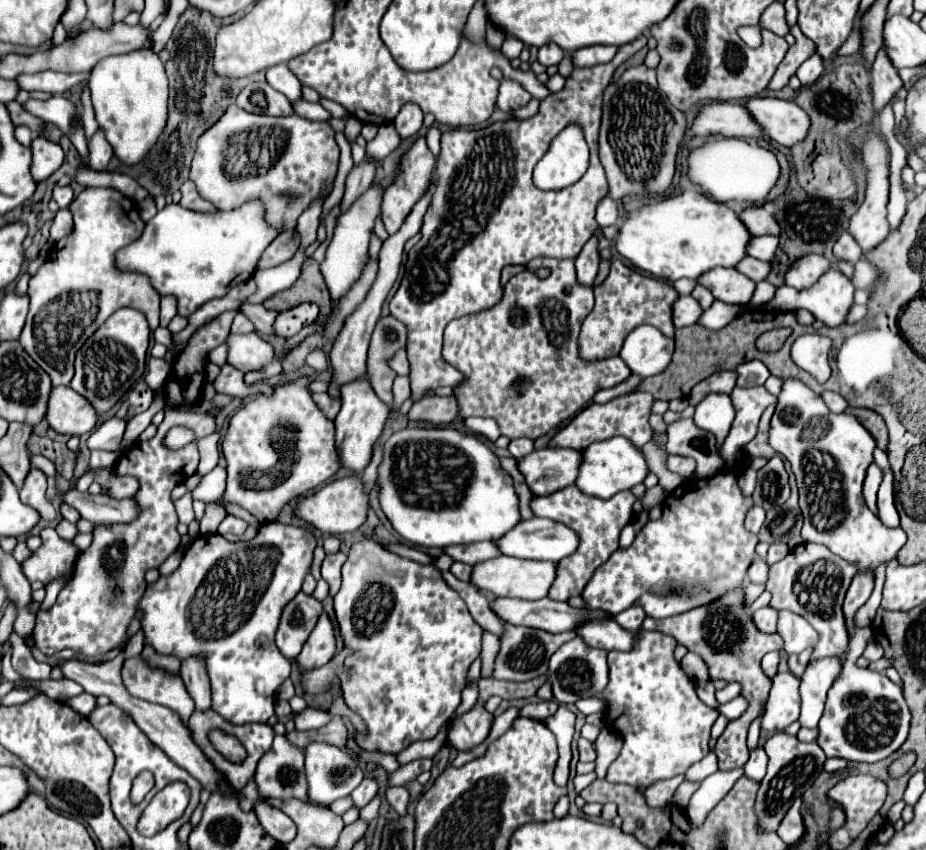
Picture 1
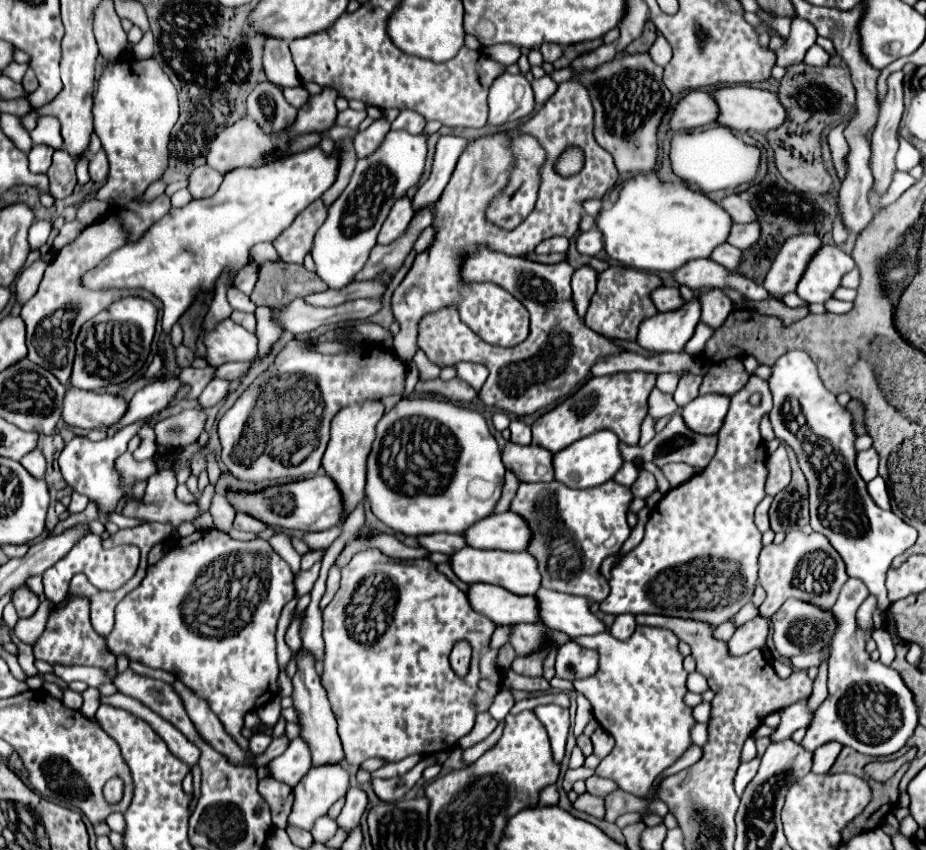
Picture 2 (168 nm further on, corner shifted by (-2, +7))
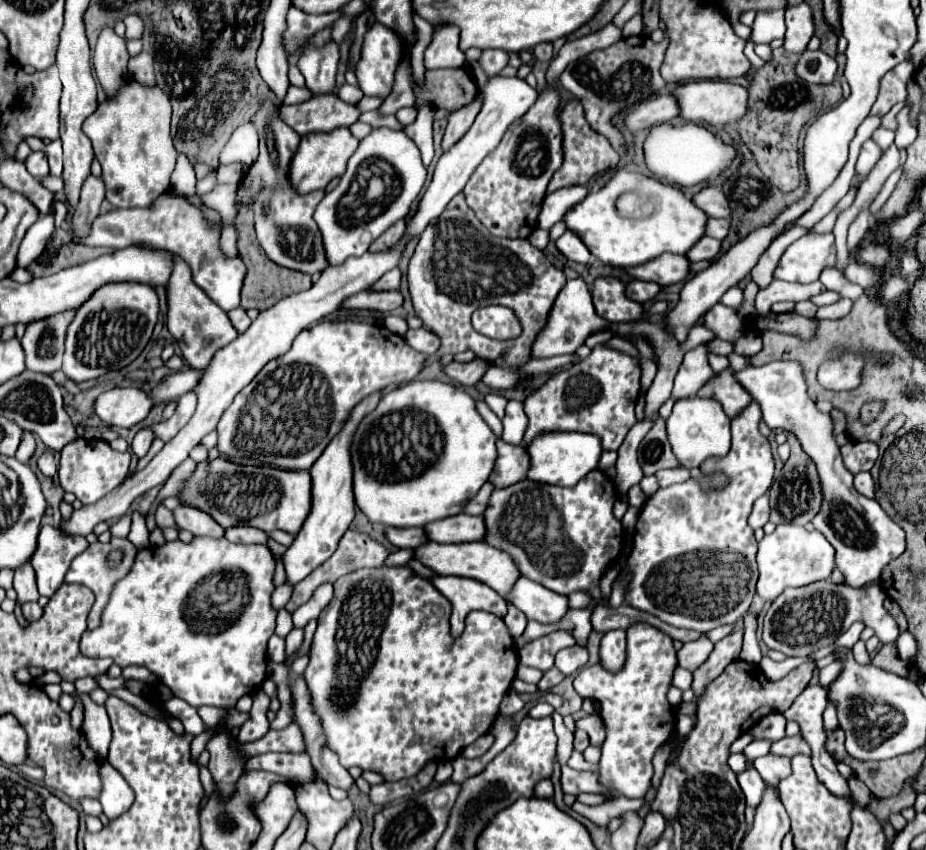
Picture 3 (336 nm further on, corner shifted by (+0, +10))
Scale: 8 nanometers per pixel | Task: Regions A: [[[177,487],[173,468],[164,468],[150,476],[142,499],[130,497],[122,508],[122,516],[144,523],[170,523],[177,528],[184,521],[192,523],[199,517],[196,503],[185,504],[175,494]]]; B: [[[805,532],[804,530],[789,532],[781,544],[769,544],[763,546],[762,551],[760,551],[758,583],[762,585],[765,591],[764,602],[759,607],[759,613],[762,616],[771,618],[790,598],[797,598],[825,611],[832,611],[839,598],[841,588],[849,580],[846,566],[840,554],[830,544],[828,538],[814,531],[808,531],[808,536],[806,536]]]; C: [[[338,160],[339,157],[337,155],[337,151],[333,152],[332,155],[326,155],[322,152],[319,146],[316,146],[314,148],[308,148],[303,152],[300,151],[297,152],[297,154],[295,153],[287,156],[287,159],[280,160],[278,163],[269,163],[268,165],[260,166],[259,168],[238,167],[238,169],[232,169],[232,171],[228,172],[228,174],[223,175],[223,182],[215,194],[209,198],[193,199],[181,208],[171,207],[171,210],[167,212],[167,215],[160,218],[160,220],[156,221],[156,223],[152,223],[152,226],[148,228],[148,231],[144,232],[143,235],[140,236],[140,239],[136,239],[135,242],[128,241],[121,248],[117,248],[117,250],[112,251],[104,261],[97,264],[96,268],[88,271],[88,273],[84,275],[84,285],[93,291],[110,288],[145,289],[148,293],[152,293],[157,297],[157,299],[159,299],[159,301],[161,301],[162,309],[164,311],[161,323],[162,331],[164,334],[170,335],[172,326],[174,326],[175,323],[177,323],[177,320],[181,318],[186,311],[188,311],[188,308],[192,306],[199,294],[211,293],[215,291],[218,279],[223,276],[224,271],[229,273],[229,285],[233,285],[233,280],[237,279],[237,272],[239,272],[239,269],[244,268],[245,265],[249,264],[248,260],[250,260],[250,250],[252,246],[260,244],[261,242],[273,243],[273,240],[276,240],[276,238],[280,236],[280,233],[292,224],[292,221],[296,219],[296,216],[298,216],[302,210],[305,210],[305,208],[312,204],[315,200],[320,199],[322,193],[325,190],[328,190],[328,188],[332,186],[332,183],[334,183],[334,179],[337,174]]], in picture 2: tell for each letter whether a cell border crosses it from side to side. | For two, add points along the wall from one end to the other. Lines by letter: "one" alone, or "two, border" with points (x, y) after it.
A: one
B: one
C: one

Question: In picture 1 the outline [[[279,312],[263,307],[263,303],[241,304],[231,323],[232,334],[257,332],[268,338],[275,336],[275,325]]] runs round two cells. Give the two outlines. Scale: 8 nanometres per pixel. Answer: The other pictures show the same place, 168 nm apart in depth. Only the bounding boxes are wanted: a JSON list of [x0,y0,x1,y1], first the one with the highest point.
[[239,303,279,338],[231,310,255,334]]

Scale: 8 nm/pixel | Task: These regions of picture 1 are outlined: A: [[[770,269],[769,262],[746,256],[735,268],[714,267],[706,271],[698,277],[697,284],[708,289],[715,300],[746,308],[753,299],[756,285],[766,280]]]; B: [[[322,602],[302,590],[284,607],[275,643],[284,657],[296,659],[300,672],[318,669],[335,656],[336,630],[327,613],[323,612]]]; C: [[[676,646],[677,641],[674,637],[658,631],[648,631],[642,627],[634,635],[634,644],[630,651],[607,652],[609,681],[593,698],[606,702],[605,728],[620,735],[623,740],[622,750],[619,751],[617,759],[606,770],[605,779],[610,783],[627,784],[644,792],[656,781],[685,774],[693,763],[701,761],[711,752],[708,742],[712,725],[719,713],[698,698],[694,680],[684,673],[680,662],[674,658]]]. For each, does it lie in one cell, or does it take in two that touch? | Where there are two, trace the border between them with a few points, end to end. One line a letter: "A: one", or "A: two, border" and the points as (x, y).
A: two, border (735, 267), (746, 276), (757, 283)
B: two, border (323, 612), (307, 636), (296, 659)
C: one

